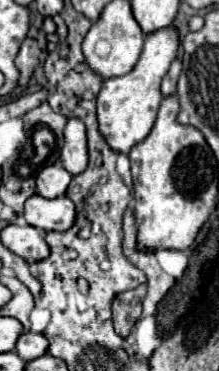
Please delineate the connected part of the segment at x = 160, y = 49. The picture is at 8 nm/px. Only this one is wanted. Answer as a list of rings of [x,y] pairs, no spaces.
[[[164,28],[154,34],[148,34],[144,40],[140,60],[136,62],[132,72],[104,80],[96,102],[98,130],[116,154],[128,154],[130,148],[134,148],[134,144],[140,144],[150,134],[150,128],[156,120],[156,112],[162,100],[160,82],[168,72],[172,60],[176,58],[176,48],[178,48],[178,34],[174,28]]]

